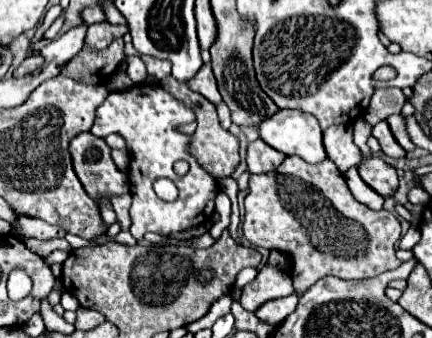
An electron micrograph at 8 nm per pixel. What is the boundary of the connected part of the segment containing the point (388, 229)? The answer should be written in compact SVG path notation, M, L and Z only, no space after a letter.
M286 156L280 164L280 190L278 172L252 174L249 177L248 194L244 198L244 236L254 246L268 250L280 250L292 258L290 278L294 282L294 292L304 294L314 282L324 276L336 276L342 280L362 280L378 276L386 270L398 268L402 262L396 258L396 240L400 240L400 222L388 210L368 210L360 206L346 186L344 176L338 172L332 160L324 160L316 166L306 164L298 156Z

